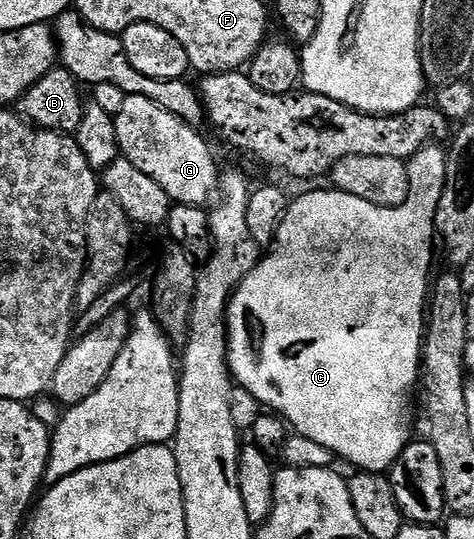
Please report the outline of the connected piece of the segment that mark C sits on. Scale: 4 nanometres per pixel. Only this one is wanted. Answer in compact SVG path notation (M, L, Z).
M431 144L424 151L424 159L426 158L426 186L419 188L411 188L408 196L404 200L404 204L399 206L377 206L376 204L368 204L368 200L360 200L360 196L348 196L348 192L343 190L335 190L327 188L327 190L310 190L307 194L302 194L299 198L295 197L290 203L288 212L284 216L284 220L280 224L278 234L274 238L274 245L269 247L270 254L261 259L255 266L251 274L244 279L230 297L230 302L226 306L226 343L228 344L228 360L230 361L230 372L233 381L237 385L243 386L248 392L252 392L252 396L256 396L256 400L263 407L269 408L273 413L286 419L287 423L292 427L293 433L308 436L308 440L316 440L316 444L324 444L324 448L328 448L339 459L347 458L358 470L373 470L375 472L389 471L390 466L400 456L400 452L404 452L406 445L412 441L410 429L414 426L414 410L410 407L410 397L413 396L413 386L416 387L420 382L420 367L422 364L422 344L424 341L424 327L428 317L428 295L432 290L432 273L430 269L434 266L434 242L436 246L436 235L434 233L434 217L436 216L436 208L440 204L440 196L446 187L446 164L448 161L447 151L442 151L443 147L438 144Z

